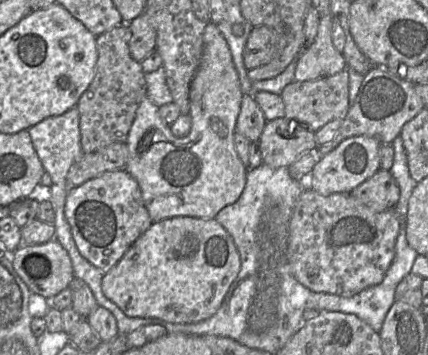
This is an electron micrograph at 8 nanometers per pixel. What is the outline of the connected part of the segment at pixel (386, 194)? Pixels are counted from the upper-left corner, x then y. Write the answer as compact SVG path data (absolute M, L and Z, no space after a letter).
M379 169L350 194L373 211L385 211L394 209L400 189L390 171Z

